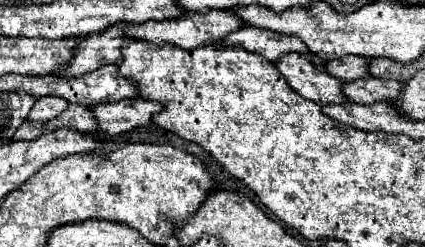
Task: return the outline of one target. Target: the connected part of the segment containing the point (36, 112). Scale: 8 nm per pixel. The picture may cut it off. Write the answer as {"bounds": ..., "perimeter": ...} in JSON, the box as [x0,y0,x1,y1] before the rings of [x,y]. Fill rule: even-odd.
{"bounds":[29,97,67,121],"perimeter":[[[41,97],[35,101],[31,113],[29,113],[29,121],[49,121],[57,115],[61,115],[67,109],[67,101],[61,97]]]}

